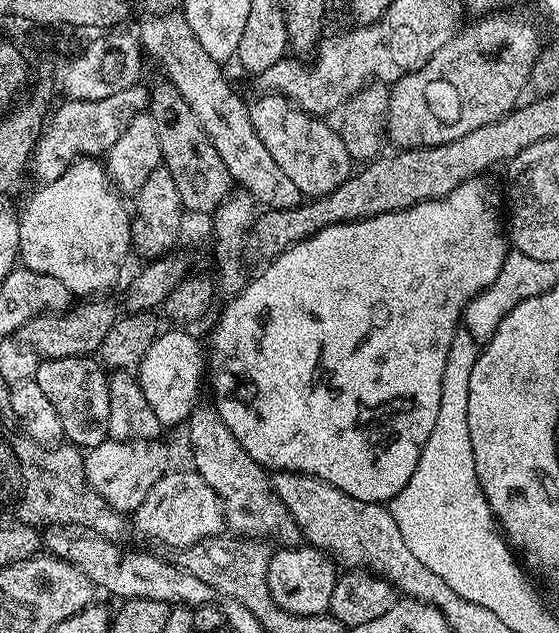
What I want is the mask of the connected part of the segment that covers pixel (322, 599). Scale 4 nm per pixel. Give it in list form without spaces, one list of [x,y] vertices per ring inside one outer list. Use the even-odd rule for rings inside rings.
[[[308,543],[277,547],[269,555],[267,587],[271,591],[271,599],[275,599],[275,603],[291,615],[319,617],[328,614],[331,591],[335,591],[338,576],[339,569],[334,558],[324,549],[315,549]]]

